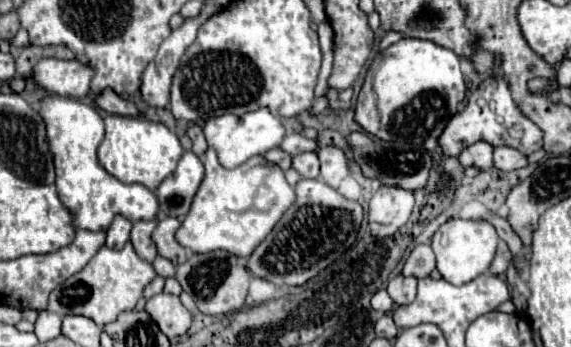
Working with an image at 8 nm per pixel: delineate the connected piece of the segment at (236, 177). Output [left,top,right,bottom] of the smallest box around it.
[175,148,295,258]

